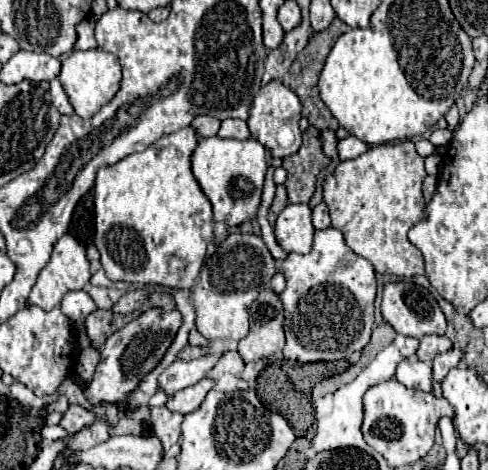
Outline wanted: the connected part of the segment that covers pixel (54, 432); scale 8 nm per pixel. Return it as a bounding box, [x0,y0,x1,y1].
[41,425,67,443]

